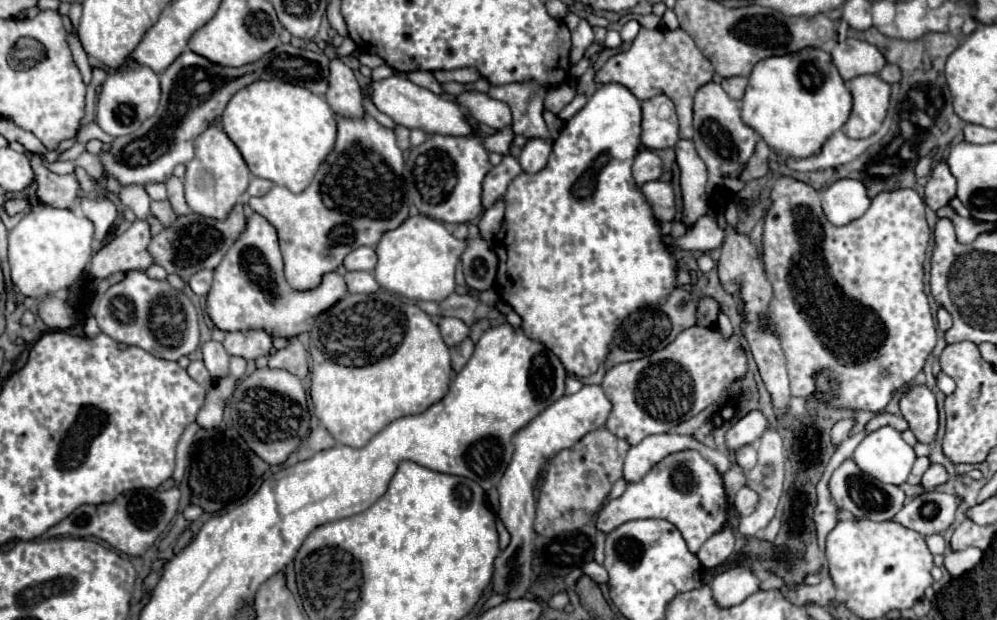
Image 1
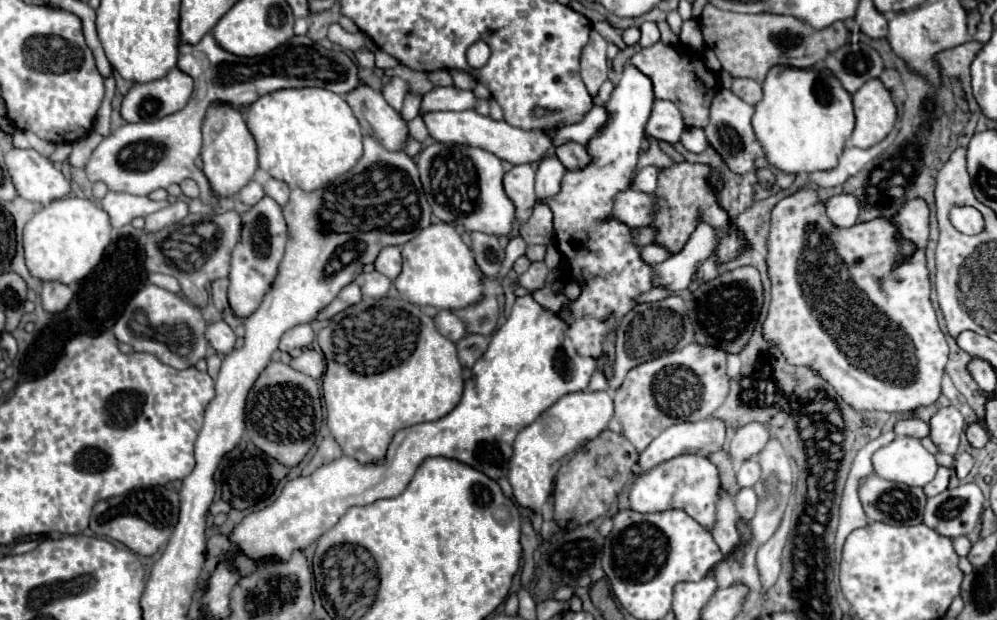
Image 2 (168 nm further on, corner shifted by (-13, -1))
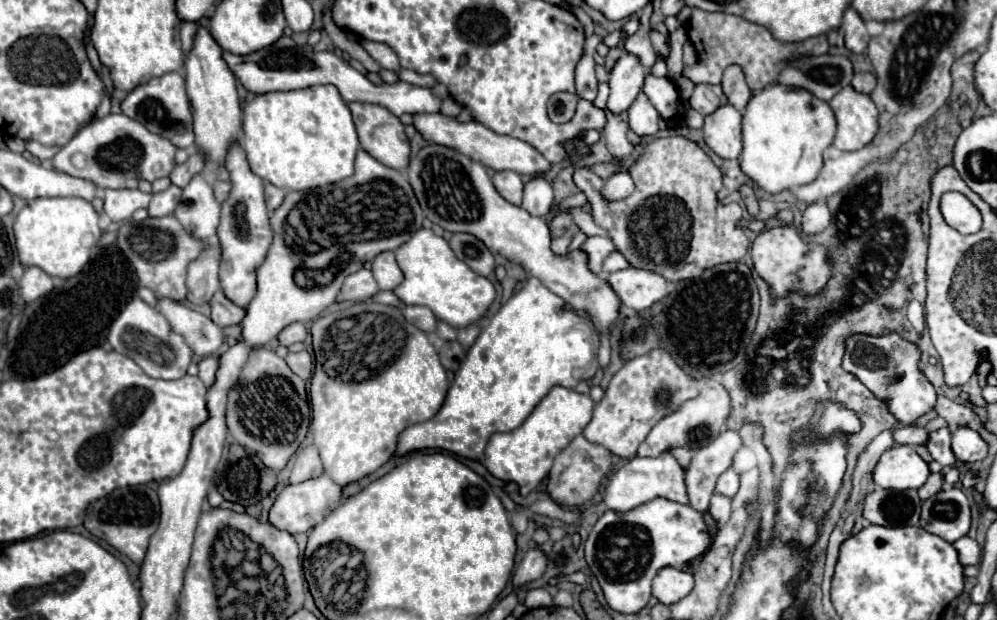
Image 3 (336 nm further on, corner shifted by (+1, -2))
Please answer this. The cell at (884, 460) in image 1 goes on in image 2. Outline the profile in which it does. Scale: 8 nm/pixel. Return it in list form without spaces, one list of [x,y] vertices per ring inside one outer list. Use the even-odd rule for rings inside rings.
[[[896,436],[892,444],[880,448],[874,458],[874,470],[880,478],[908,486],[926,486],[934,480],[938,464],[918,438]]]

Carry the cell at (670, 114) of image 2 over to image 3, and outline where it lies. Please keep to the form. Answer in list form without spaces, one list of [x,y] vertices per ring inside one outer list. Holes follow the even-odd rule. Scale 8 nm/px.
[[[640,93],[628,109],[628,123],[630,129],[640,137],[656,135],[660,131],[660,115],[644,93]]]

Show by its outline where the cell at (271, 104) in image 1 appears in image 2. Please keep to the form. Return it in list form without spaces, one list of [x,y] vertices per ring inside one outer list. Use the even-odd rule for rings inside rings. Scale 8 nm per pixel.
[[[286,88],[258,98],[246,110],[258,144],[258,164],[290,188],[318,190],[354,168],[362,158],[362,128],[344,96],[324,88]]]

